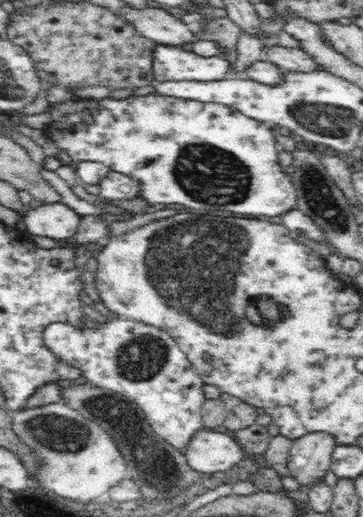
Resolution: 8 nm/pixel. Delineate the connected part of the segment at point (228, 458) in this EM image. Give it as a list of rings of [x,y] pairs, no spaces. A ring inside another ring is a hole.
[[[202,430],[188,446],[188,464],[196,472],[226,472],[248,458],[244,448],[224,430]]]

